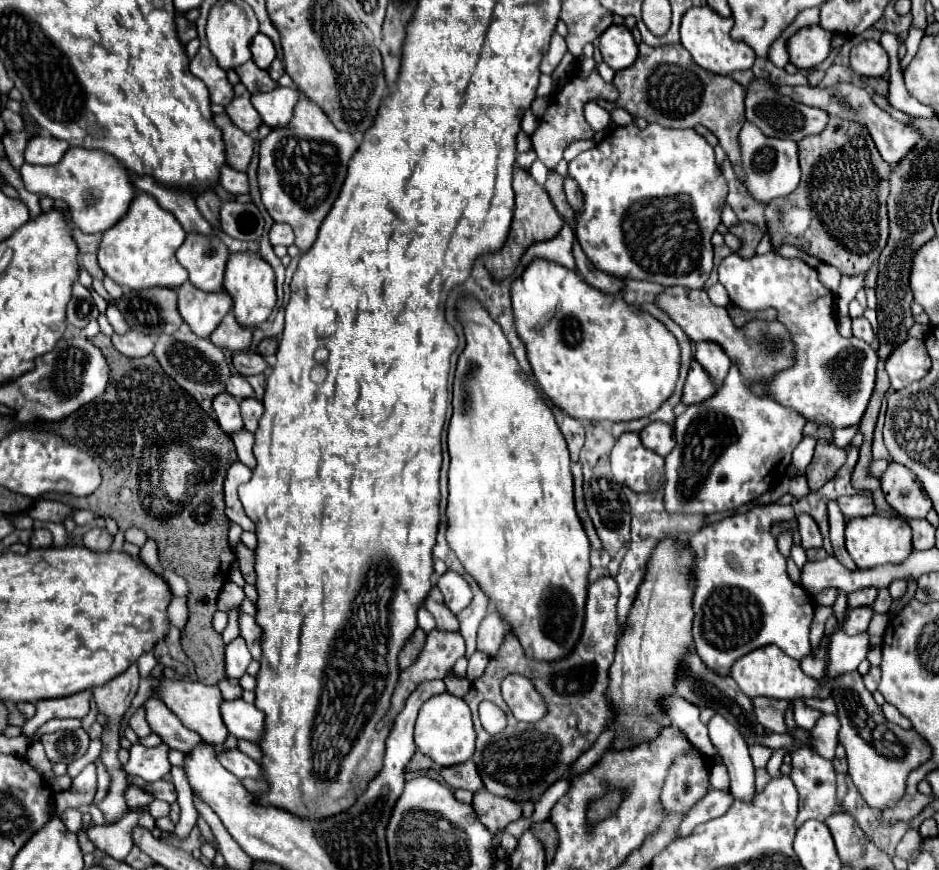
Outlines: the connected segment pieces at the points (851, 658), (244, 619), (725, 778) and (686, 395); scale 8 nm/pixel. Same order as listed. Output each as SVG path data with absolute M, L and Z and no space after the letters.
M843 631L835 633L829 647L829 673L831 677L837 677L845 671L855 671L857 665L867 657L869 651L869 633L863 631L859 635L845 635Z
M239 613L239 629L241 629L241 637L247 643L249 653L253 655L253 659L259 661L261 657L261 627L255 623L255 619L247 613Z
M717 764L716 767L713 765L710 775L710 783L714 789L729 790L730 780L727 768L724 764Z
M693 357L689 375L687 375L687 381L685 381L685 387L683 387L681 403L687 405L687 407L689 405L699 405L699 403L711 399L719 391L719 387L721 385L717 385Z

